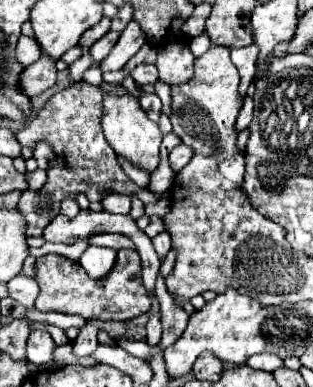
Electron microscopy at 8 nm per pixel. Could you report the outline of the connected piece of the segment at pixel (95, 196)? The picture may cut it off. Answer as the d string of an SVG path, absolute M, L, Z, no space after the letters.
M84 80L54 94L46 106L38 112L38 116L18 132L18 142L22 146L30 146L38 140L46 140L54 154L56 162L48 170L48 180L40 190L24 190L18 202L18 212L26 218L26 236L42 236L42 230L50 220L58 216L60 200L64 196L74 198L78 192L84 192L90 202L102 200L106 192L122 192L122 194L138 194L144 204L152 204L164 198L164 194L156 196L148 188L140 190L118 166L114 150L106 142L100 126L102 116L102 90L86 84Z

